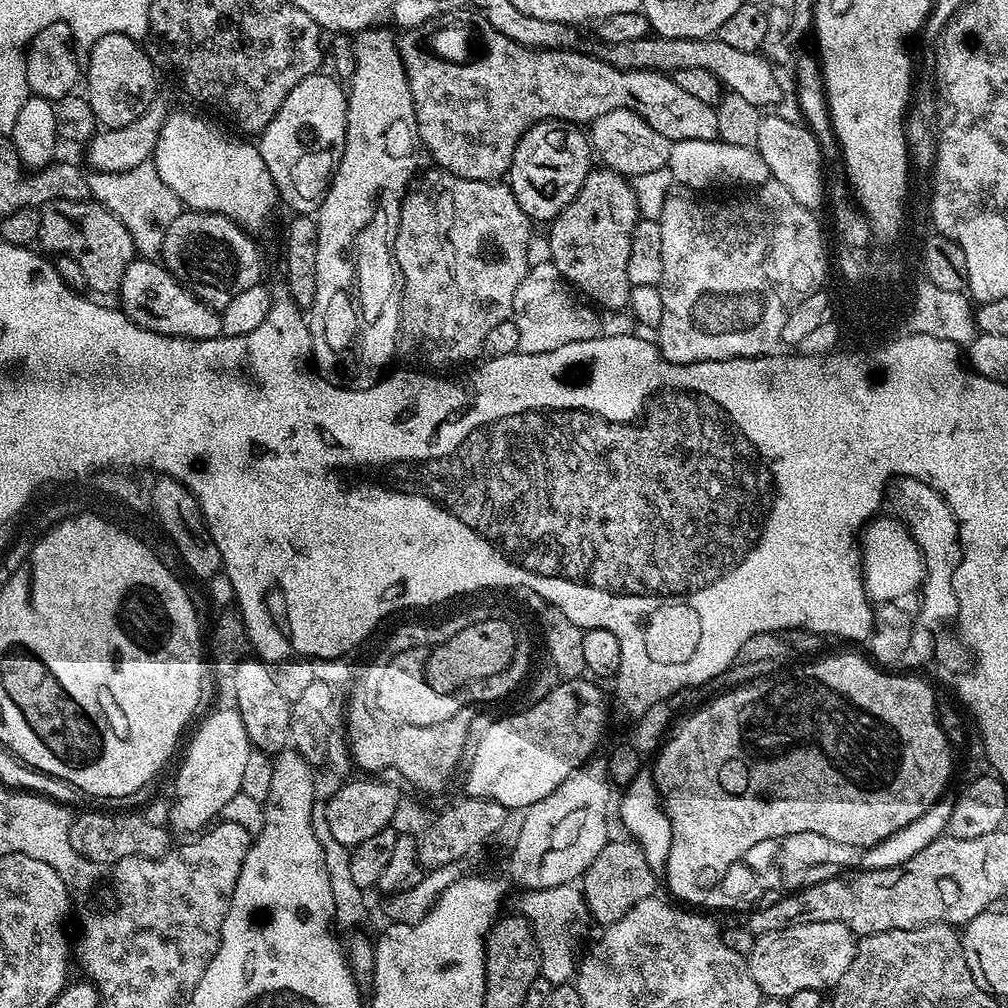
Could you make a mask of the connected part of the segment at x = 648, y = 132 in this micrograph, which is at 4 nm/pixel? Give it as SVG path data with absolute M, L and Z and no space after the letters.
M619 108L610 110L610 114L602 114L602 118L592 121L590 143L595 155L604 159L601 160L603 167L613 168L622 176L635 178L642 174L650 174L650 170L668 167L673 141L667 140L654 130L654 126L650 126L650 122L643 120L638 113L628 108Z

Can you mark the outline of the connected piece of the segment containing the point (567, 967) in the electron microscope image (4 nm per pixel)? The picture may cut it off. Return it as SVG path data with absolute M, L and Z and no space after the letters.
M573 883L558 887L543 888L540 891L529 889L523 893L519 911L532 924L536 945L540 948L540 973L551 982L567 984L574 977L578 967L576 940L580 926L588 920L587 904L583 891Z

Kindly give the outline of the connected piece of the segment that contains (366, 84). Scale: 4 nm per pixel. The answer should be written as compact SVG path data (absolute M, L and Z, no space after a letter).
M383 27L367 28L365 32L359 33L355 37L356 46L356 65L350 77L350 83L346 88L348 97L348 121L346 122L346 142L344 143L344 153L338 162L338 170L332 175L332 180L328 184L328 189L324 191L324 198L320 202L320 207L316 209L314 215L318 226L318 286L314 290L314 302L307 317L308 328L312 331L312 355L315 367L321 376L339 384L341 388L368 388L375 384L377 380L385 375L388 363L398 352L398 341L400 339L400 297L402 295L402 281L396 267L396 253L394 251L393 236L398 230L400 221L400 207L404 201L409 187L417 175L416 167L420 164L422 157L422 145L418 126L416 125L416 111L414 102L410 94L410 86L406 78L404 63L400 57L397 37L384 32Z

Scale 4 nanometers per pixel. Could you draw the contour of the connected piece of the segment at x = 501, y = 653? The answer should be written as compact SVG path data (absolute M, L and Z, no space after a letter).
M479 620L474 622L474 626L458 630L452 638L433 647L427 653L424 672L431 679L432 689L438 690L438 694L456 692L478 678L490 678L490 674L498 674L498 670L510 666L517 639L505 624L492 620Z

